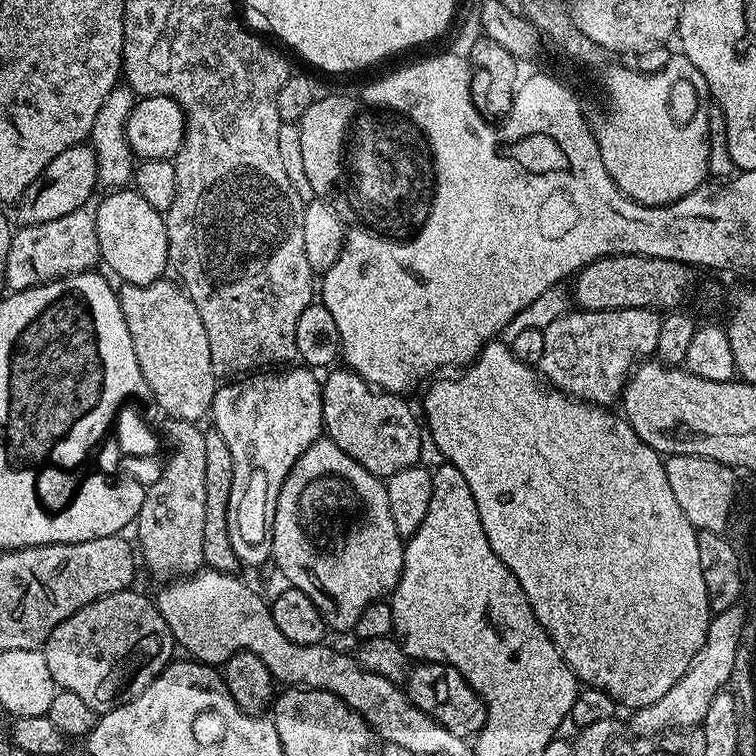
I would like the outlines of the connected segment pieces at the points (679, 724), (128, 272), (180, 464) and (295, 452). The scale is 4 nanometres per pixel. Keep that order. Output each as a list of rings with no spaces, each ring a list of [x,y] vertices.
[[[737,606],[715,613],[708,622],[706,642],[702,642],[686,674],[678,682],[674,682],[674,686],[670,686],[670,690],[666,690],[666,694],[662,694],[658,702],[645,708],[637,708],[629,715],[632,717],[629,718],[627,727],[637,737],[638,735],[655,737],[674,728],[694,728],[703,725],[710,702],[714,702],[719,692],[729,687],[732,679],[736,655],[742,647],[742,640],[740,640],[740,627],[744,624],[742,608]]]
[[[112,190],[105,196],[108,197],[94,208],[101,261],[108,263],[125,284],[149,284],[161,279],[169,267],[162,213],[134,190]]]
[[[169,419],[167,421],[168,425],[165,426],[164,432],[168,435],[168,444],[172,447],[172,453],[168,456],[168,461],[164,464],[164,473],[157,478],[156,481],[151,485],[147,485],[146,491],[144,493],[144,501],[140,507],[139,514],[136,515],[134,521],[134,529],[136,528],[135,539],[138,541],[138,552],[142,557],[142,564],[149,568],[156,576],[161,576],[161,581],[168,582],[173,578],[183,578],[185,576],[190,576],[194,572],[201,571],[205,567],[204,564],[204,523],[209,523],[210,517],[208,511],[206,510],[206,438],[204,437],[204,432],[201,431],[193,421],[190,420],[174,420]]]
[[[288,366],[283,370],[264,370],[259,374],[248,374],[221,383],[212,399],[210,420],[216,423],[213,424],[215,432],[226,438],[226,446],[230,446],[230,458],[234,458],[234,482],[230,486],[226,517],[228,540],[232,543],[230,552],[235,559],[237,556],[242,563],[252,568],[269,563],[272,554],[272,519],[276,513],[280,485],[292,473],[294,462],[298,462],[300,455],[314,441],[321,439],[324,432],[324,389],[321,377],[307,366],[292,367],[296,366]]]

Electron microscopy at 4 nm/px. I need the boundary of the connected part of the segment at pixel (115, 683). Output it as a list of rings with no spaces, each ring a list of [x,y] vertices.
[[[137,590],[115,592],[106,598],[98,598],[90,602],[90,606],[82,606],[66,622],[62,622],[50,634],[43,646],[46,666],[50,666],[50,674],[54,678],[57,689],[78,694],[86,706],[90,706],[97,714],[103,714],[138,698],[154,678],[169,664],[173,663],[172,648],[174,641],[170,626],[156,609],[155,603],[148,600]]]

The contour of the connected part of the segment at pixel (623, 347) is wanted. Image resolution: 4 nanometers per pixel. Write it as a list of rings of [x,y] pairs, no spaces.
[[[615,308],[609,312],[565,311],[555,320],[547,321],[542,329],[544,341],[538,363],[539,375],[555,391],[571,396],[574,400],[580,400],[583,404],[612,406],[615,400],[617,403],[621,399],[634,365],[655,353],[660,321],[661,317],[650,308]]]

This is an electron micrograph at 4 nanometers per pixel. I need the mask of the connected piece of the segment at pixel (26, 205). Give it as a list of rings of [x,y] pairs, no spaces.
[[[75,144],[70,150],[62,150],[50,166],[38,179],[20,195],[16,208],[17,225],[41,224],[54,222],[54,218],[62,218],[66,214],[74,214],[74,210],[85,207],[92,196],[92,191],[97,191],[96,182],[96,155],[87,144]]]

